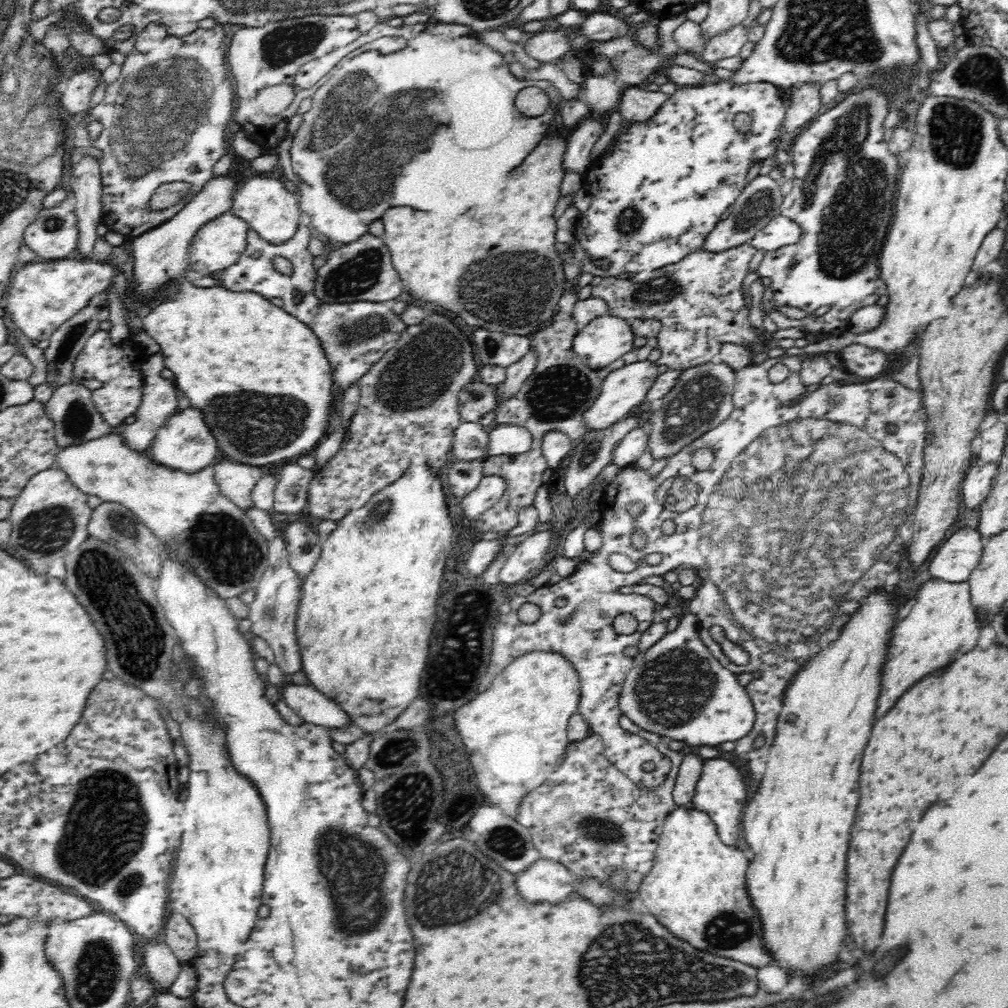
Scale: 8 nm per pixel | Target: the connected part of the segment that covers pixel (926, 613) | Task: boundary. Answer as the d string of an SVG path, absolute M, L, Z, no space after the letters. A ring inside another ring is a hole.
M934 578L934 586L922 586L922 590L916 596L914 606L902 618L902 626L898 626L898 638L894 638L894 658L890 658L890 666L886 666L886 690L882 690L882 702L880 708L882 714L894 706L894 702L912 686L912 682L918 682L918 678L924 678L930 670L938 670L940 666L948 666L952 660L956 660L960 654L966 654L966 650L976 646L976 638L980 638L982 628L986 628L990 622L990 616L986 611L978 611L978 607L972 602L970 593L970 581L950 582L942 578Z

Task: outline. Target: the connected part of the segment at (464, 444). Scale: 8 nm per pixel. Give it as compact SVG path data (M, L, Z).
M479 422L462 423L454 430L451 450L458 461L484 460L490 452L490 433Z

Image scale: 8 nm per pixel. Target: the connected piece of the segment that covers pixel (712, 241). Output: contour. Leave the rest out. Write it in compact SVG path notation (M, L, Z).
M761 173L756 176L746 186L746 190L742 190L742 194L736 198L733 210L729 216L718 222L716 228L708 234L704 249L709 251L723 251L750 243L750 240L758 232L768 226L768 222L781 215L781 204L784 202L784 194L782 194L780 187L781 183L770 177L768 173Z

